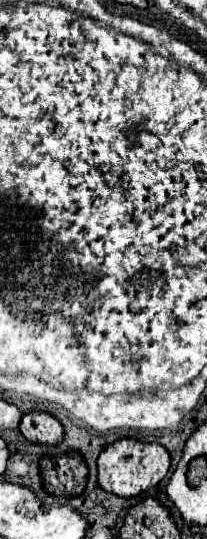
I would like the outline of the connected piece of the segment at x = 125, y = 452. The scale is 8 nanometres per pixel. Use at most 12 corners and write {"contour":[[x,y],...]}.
{"contour":[[120,439],[98,457],[98,487],[136,497],[164,479],[168,451]]}

